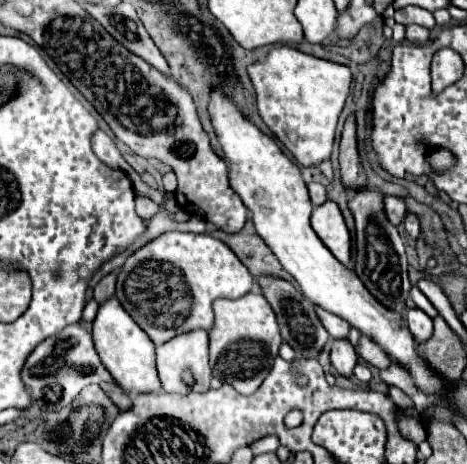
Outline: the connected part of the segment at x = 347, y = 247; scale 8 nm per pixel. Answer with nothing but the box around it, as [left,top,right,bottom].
[311,200,351,264]

